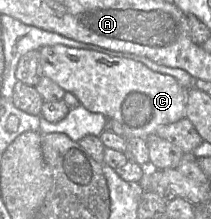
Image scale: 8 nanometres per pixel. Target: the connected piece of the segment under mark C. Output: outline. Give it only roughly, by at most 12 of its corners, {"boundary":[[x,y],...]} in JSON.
{"boundary":[[64,45],[44,77],[143,138],[186,117],[189,89],[144,64]]}

